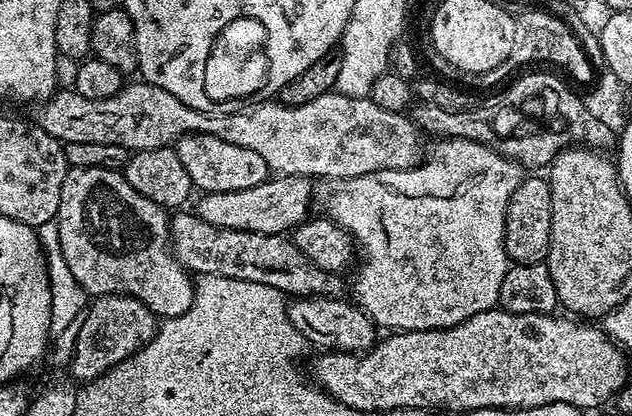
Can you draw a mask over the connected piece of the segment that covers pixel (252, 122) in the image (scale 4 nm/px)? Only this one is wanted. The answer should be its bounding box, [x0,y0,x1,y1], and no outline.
[38,83,420,179]

